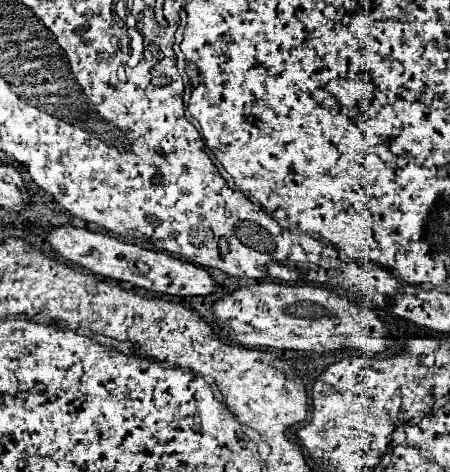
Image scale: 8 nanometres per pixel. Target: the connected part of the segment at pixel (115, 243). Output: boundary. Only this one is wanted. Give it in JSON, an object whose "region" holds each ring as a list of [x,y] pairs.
{"region":[[[63,225],[63,227],[51,227],[51,231],[47,233],[45,239],[65,261],[83,265],[91,273],[97,273],[103,277],[127,281],[127,283],[147,289],[147,291],[173,295],[173,297],[205,297],[215,291],[215,281],[211,279],[211,275],[205,269],[201,269],[189,261],[175,259],[167,253],[157,253],[157,251],[149,251],[149,249],[143,249],[143,247],[137,247],[131,243],[123,243],[123,241],[103,235],[103,233],[93,233],[87,229]]]}

